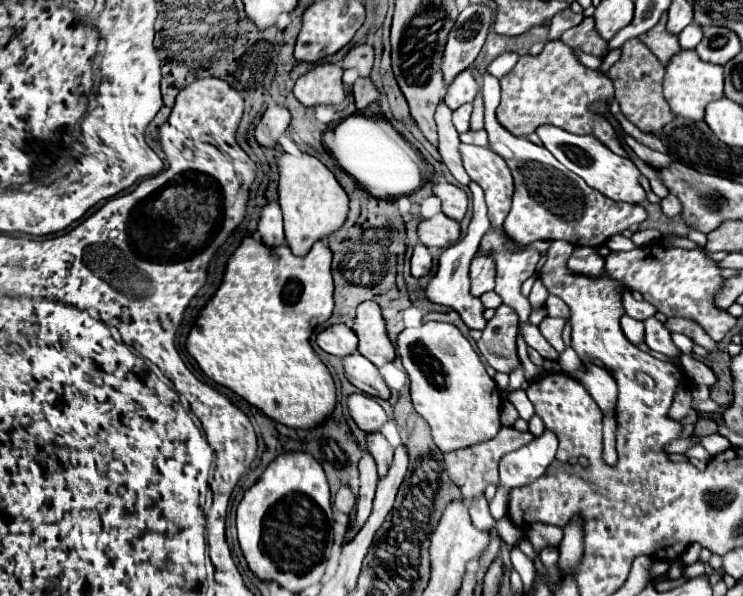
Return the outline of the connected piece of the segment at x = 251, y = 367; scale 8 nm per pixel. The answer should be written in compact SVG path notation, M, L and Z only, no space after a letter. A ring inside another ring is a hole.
M246 237L228 259L220 289L196 319L200 331L192 331L186 341L190 355L212 381L232 389L272 421L292 429L318 427L336 407L334 379L310 345L314 329L328 321L334 311L330 263L332 253L322 241L318 241L306 257L296 257L286 245L270 249L254 237Z

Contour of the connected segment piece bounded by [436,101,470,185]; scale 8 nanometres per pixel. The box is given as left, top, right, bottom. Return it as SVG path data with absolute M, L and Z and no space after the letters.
M444 101L436 109L436 125L438 125L438 151L442 155L442 161L446 163L450 173L458 179L458 183L468 185L470 177L462 165L462 157L458 151L460 139L452 125L452 109L448 109Z

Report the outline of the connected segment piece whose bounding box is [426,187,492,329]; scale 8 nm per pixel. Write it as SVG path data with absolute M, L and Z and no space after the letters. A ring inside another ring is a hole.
M470 187L470 193L472 193L472 209L474 209L474 215L472 215L472 221L470 221L470 227L466 231L466 235L454 243L452 247L448 247L440 259L438 259L438 271L434 275L434 279L428 283L426 287L426 297L432 301L432 303L440 303L440 305L446 305L446 307L452 307L454 311L460 313L462 321L470 327L470 329L484 329L486 327L486 319L484 319L484 305L478 297L474 297L470 293L470 273L468 273L468 267L470 267L470 259L474 257L482 237L490 231L490 221L488 221L488 213L486 213L486 203L484 203L484 191L480 187Z

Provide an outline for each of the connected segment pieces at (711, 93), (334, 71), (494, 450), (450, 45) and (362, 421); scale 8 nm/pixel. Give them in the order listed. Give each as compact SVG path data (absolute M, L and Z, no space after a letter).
M680 51L666 65L664 97L670 103L670 109L674 111L676 117L684 117L684 119L690 119L690 121L702 121L706 105L710 101L724 97L722 67L702 61L696 51Z
M332 63L316 65L312 71L302 75L294 85L294 95L306 107L316 105L340 105L346 97L342 85L344 69Z
M502 426L496 437L490 439L490 441L486 441L486 443L478 443L474 447L466 447L466 449L458 449L458 451L446 453L444 455L444 459L446 459L446 471L448 471L450 479L460 487L464 499L472 501L472 499L484 495L484 489L488 487L488 483L494 483L494 485L498 486L498 464L502 455L524 447L532 439L534 439L532 433L517 432L514 427Z
M468 5L456 19L444 49L444 81L446 85L460 71L468 69L478 57L486 35L494 23L494 11L488 5Z
M362 393L350 395L348 397L348 409L350 409L350 415L356 421L356 425L366 433L380 431L388 419L384 409L370 395L362 395Z

